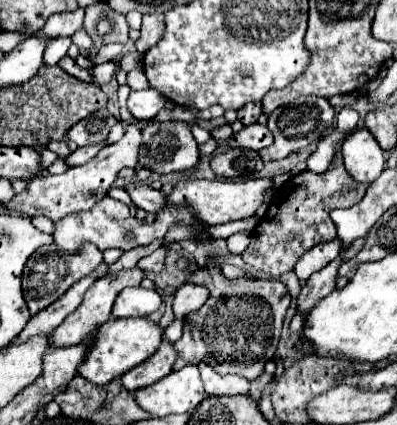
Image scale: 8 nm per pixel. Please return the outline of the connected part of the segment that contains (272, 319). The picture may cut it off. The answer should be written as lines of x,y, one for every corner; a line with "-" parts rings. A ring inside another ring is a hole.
207,263
205,267
189,273
189,283
193,285
203,285
209,289
209,299
205,305
193,313
189,313
183,319
183,337
173,343
177,351
177,361
173,365
175,371
179,371
185,365
197,365
199,361
209,361
211,367
215,365
225,365
225,373
241,373
241,377
255,379
263,373
263,365
273,359
281,327
285,321
285,313
291,305
291,295
287,287
281,281
267,281
267,279
227,279
221,273
221,267
215,263

